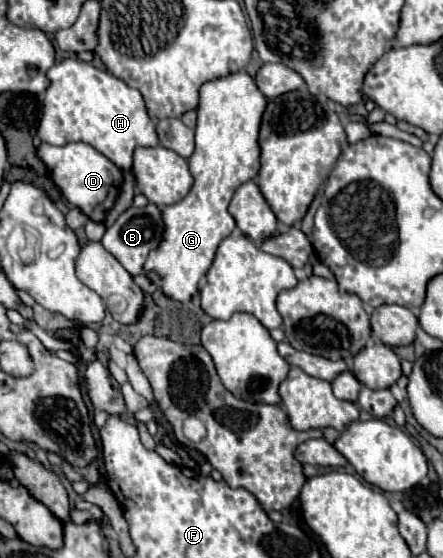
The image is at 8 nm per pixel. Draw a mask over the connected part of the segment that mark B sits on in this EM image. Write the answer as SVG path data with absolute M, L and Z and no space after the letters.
M149 203L147 207L129 207L127 211L123 211L119 219L105 231L101 243L131 275L145 275L145 261L149 253L161 245L163 231L163 213L155 203Z

